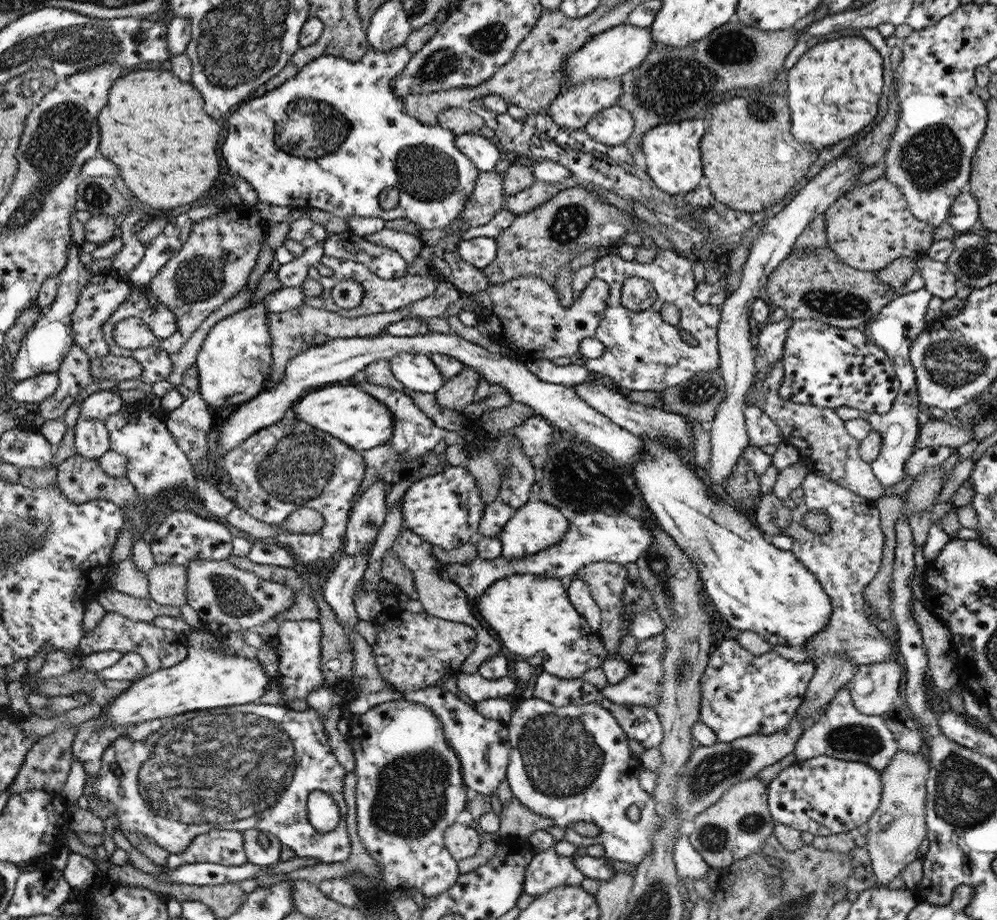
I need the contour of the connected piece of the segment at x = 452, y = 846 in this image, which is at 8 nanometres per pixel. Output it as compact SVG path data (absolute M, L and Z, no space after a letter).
M454 823L444 833L444 847L457 862L471 858L480 849L480 833L477 828Z

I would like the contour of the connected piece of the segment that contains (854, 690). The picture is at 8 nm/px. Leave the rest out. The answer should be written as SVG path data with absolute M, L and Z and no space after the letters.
M882 660L860 667L849 680L854 706L867 716L881 716L891 709L900 696L902 667L898 660Z

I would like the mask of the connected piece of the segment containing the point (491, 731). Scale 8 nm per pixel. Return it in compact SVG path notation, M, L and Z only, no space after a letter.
M427 687L419 691L407 691L404 698L430 707L431 712L443 723L445 738L459 757L462 777L470 793L489 795L492 791L496 792L506 777L509 762L508 724L482 716L467 699L446 689Z

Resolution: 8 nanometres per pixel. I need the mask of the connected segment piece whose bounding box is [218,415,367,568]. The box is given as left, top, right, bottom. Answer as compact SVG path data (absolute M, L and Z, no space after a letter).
M287 415L280 422L249 436L228 454L224 454L224 458L218 464L226 470L230 482L237 488L235 506L245 510L257 520L270 525L280 525L292 512L302 507L312 508L323 515L324 526L318 532L300 534L286 530L276 534L275 541L295 554L300 568L320 567L320 564L327 564L328 560L332 560L343 550L347 536L346 522L349 522L348 512L352 508L352 500L355 499L356 492L359 492L367 470L367 463L361 452L348 447L343 440L336 439L328 432Z

